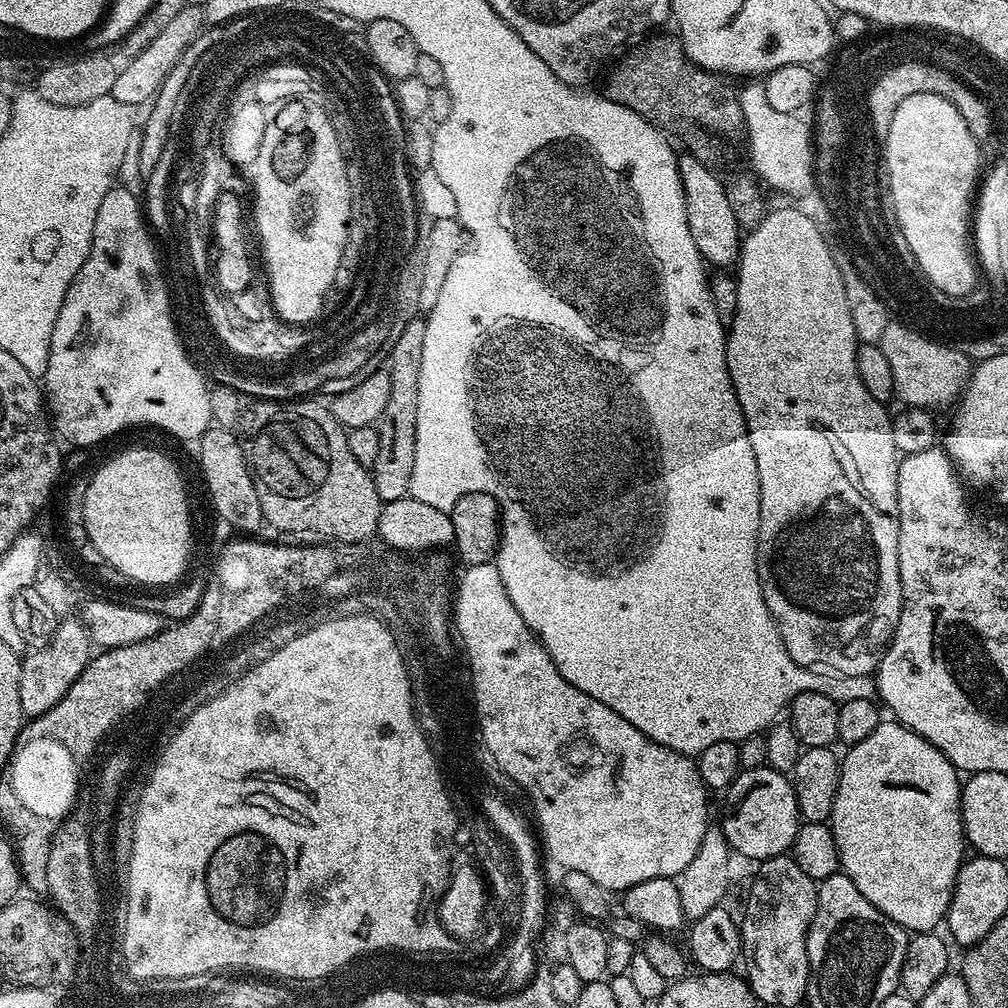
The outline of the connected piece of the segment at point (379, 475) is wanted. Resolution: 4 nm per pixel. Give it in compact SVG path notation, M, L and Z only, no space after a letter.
M417 323L398 334L388 352L386 370L390 374L390 402L386 402L386 410L378 424L378 458L374 458L370 469L374 490L382 502L401 500L412 490L414 446L418 430L418 374L422 374L422 342L426 342L426 325Z

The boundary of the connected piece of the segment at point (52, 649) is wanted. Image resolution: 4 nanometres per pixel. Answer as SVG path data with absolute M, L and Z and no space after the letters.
M61 619L54 638L45 648L35 649L29 660L20 666L20 705L25 717L46 714L71 689L72 683L82 674L93 655L94 645L88 638L88 630L79 619Z

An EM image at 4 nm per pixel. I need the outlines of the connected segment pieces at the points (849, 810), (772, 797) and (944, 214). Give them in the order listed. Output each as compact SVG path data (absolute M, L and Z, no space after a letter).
M881 722L870 734L870 738L862 738L862 742L851 745L848 753L843 753L840 761L840 777L838 778L838 794L834 798L834 810L830 827L834 834L834 842L838 846L840 867L844 875L849 876L858 886L858 890L872 905L886 918L890 918L898 926L902 926L909 933L931 932L941 927L942 921L951 904L952 891L958 878L959 870L966 860L966 841L964 838L964 824L960 821L960 793L962 791L962 776L954 765L940 753L929 740L923 740L916 732L911 732L899 722Z
M767 766L762 768L745 768L736 781L726 790L728 801L724 804L724 824L722 831L728 843L729 849L748 860L759 862L769 860L771 856L783 856L791 849L796 841L796 835L802 823L798 802L796 801L796 790L792 786L791 779L785 773L775 772Z
M928 92L922 98L907 100L896 111L896 124L891 124L884 137L888 140L888 167L892 204L890 212L913 251L918 266L928 282L950 296L964 296L977 287L978 264L970 243L970 221L974 216L974 197L982 176L982 153L970 134L962 114L946 98Z

